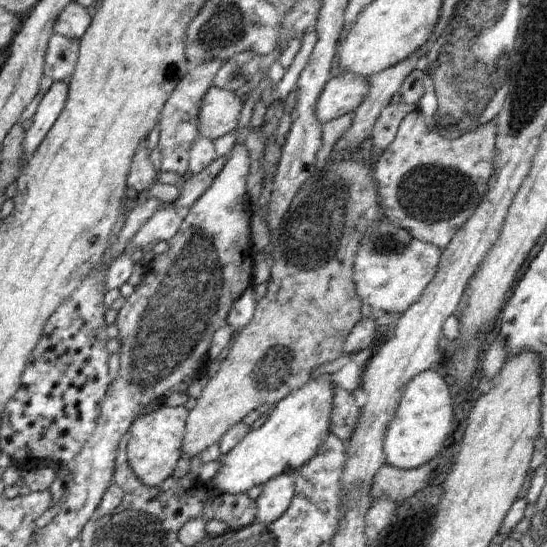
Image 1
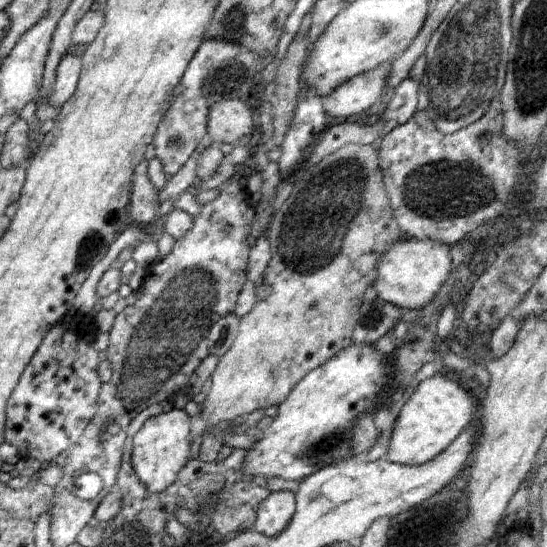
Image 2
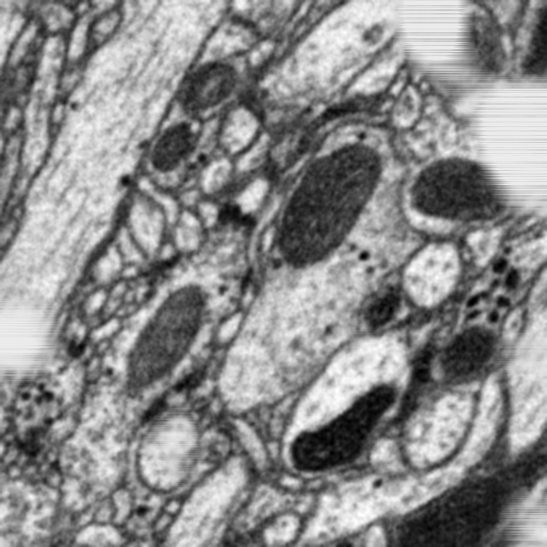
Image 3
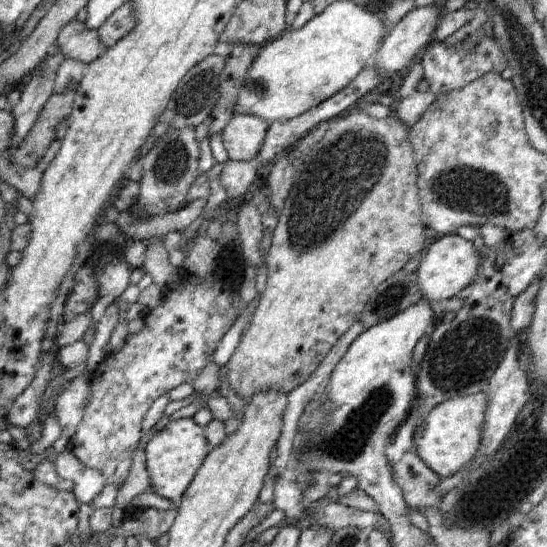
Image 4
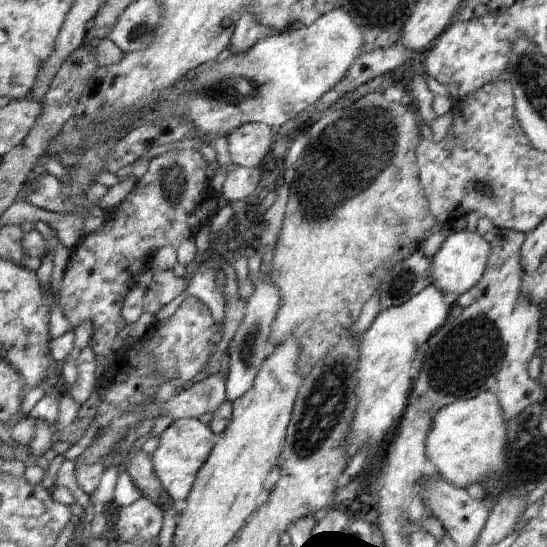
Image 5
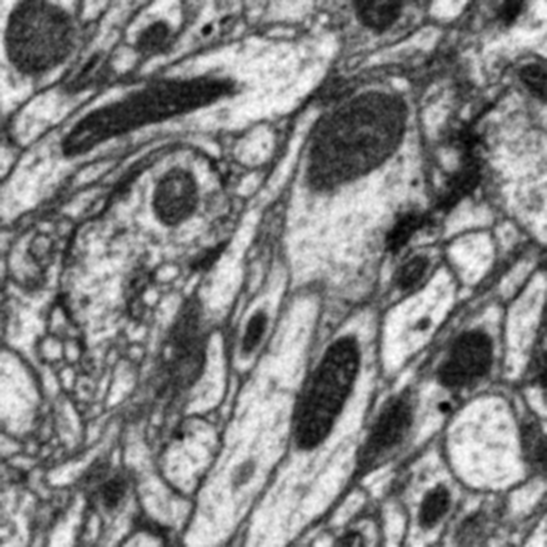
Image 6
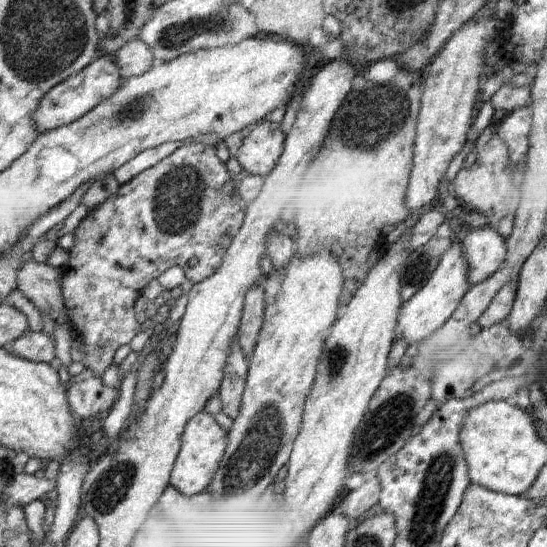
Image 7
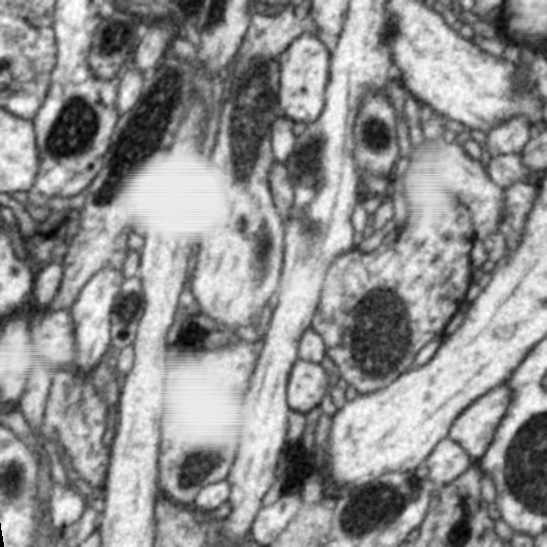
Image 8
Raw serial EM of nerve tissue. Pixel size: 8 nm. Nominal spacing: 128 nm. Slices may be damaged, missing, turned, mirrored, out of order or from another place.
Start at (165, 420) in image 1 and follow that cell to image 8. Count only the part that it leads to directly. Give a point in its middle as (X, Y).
(304, 66)

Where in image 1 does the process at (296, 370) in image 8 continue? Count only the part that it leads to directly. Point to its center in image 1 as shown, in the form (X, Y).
(219, 112)

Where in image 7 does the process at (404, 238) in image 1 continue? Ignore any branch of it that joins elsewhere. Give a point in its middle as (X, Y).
(484, 250)

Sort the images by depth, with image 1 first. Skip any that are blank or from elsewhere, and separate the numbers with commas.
1, 2, 3, 4, 5, 6, 7, 8

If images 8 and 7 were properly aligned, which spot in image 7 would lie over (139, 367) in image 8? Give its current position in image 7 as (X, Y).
(425, 211)

